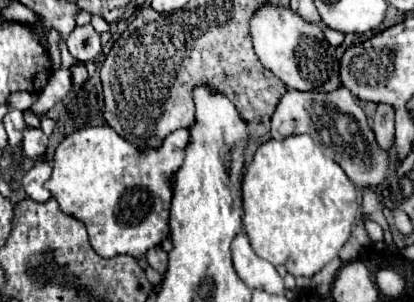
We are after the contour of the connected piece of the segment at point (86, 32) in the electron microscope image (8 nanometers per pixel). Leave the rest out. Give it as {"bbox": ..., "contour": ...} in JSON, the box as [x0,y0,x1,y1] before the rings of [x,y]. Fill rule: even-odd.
{"bbox":[66,25,102,63],"contour":[[[82,25],[76,27],[68,39],[66,39],[68,51],[72,53],[74,59],[90,63],[94,61],[100,53],[102,53],[102,45],[100,45],[100,35],[94,31],[92,25]]]}

